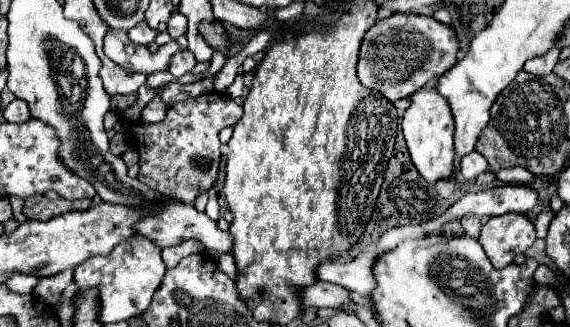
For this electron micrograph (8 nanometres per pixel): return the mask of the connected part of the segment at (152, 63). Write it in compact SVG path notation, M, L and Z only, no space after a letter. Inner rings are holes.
M111 30L105 34L103 50L115 64L121 64L121 68L125 68L129 72L151 74L151 72L167 70L169 58L175 52L179 52L181 48L175 40L171 40L169 44L161 46L157 52L151 52L147 46L131 42L127 32Z

